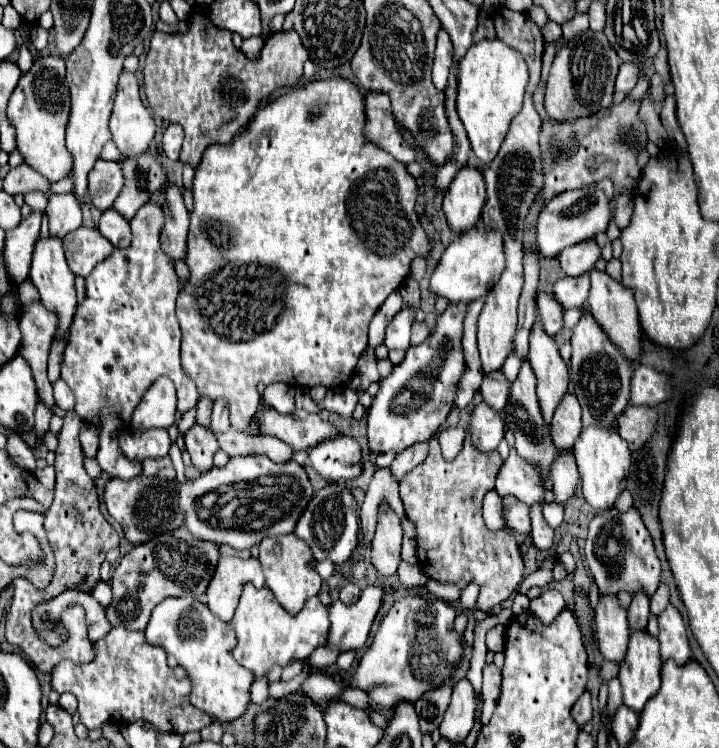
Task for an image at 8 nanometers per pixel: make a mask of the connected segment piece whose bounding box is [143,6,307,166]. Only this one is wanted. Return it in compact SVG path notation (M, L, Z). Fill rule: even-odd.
M195 6L193 12L189 14L189 30L185 34L167 34L167 32L155 32L149 44L149 52L145 58L145 90L149 98L149 106L153 112L167 120L167 122L177 122L185 130L185 140L183 140L183 150L181 150L181 160L189 162L193 166L199 164L201 152L215 142L229 142L233 134L237 134L255 114L259 102L269 96L275 88L281 86L293 86L299 82L303 76L303 64L307 60L307 52L301 44L301 38L297 32L273 32L261 50L261 56L251 60L247 58L239 48L233 46L231 42L231 32L229 30L219 30L215 24L209 20L209 6Z

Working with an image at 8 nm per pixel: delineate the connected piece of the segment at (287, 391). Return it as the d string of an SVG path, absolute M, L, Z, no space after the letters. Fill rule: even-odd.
M271 384L271 386L267 386L265 392L263 392L263 400L267 404L271 404L281 414L287 414L287 412L295 410L293 388L289 384Z

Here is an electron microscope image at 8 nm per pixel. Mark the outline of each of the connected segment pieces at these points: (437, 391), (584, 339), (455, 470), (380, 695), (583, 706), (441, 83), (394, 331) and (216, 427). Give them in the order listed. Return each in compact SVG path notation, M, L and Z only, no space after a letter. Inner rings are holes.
M449 304L445 314L437 318L435 332L419 346L411 346L401 364L379 382L379 392L369 410L369 450L373 452L401 452L415 442L425 442L445 422L453 398L455 386L463 372L461 334L467 304Z
M587 306L583 308L581 320L573 328L573 336L569 342L571 342L571 350L573 350L569 374L571 374L573 394L577 396L581 408L583 408L583 426L615 424L617 412L621 412L621 408L627 406L629 376L633 374L631 362L625 360L623 352L609 340L607 332L593 318L593 314Z
M469 434L463 442L461 452L451 462L443 460L437 438L431 438L427 458L399 482L405 514L415 526L417 562L419 562L421 570L425 572L427 578L443 582L443 584L453 584L461 590L467 588L471 582L479 584L481 592L479 592L477 604L481 610L491 610L493 606L501 604L511 592L517 590L517 586L523 580L523 558L521 558L521 550L519 550L515 536L509 530L491 532L489 528L485 528L483 518L481 518L481 500L487 490L495 488L495 476L497 476L501 464L503 464L503 460L497 450L477 452L469 440Z
M407 596L393 604L389 614L381 620L379 630L363 654L351 686L371 694L383 708L393 708L399 700L415 702L427 690L433 690L461 660L461 640L453 630L455 610L443 600L429 602L419 596ZM417 620L433 620L425 626Z
M585 690L583 696L575 702L575 706L571 710L571 716L573 716L573 720L577 722L579 728L583 728L591 720L591 710L593 710L593 706L591 706L591 694Z
M441 26L437 32L437 50L435 50L435 62L433 62L433 84L439 90L447 88L451 64L453 64L453 42L447 30Z
M403 308L387 326L385 330L385 346L389 350L401 348L407 350L409 346L409 330L411 330L411 322L413 322L413 314L409 308Z
M219 400L219 402L215 402L215 406L213 406L209 430L211 430L213 434L221 434L221 432L227 432L229 428L231 428L231 424L229 424L229 412L227 412L225 404L221 404L221 400Z

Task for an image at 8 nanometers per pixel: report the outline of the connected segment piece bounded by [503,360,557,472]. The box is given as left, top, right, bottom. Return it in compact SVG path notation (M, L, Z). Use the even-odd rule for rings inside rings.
M527 360L521 364L517 380L511 384L511 394L509 394L509 400L503 410L503 420L505 420L507 430L511 430L517 438L517 442L515 442L517 452L531 464L541 466L543 472L549 472L549 464L555 458L557 450L553 448L551 434L541 424L541 410L537 408L537 394L535 394L535 376L533 376L533 368Z

